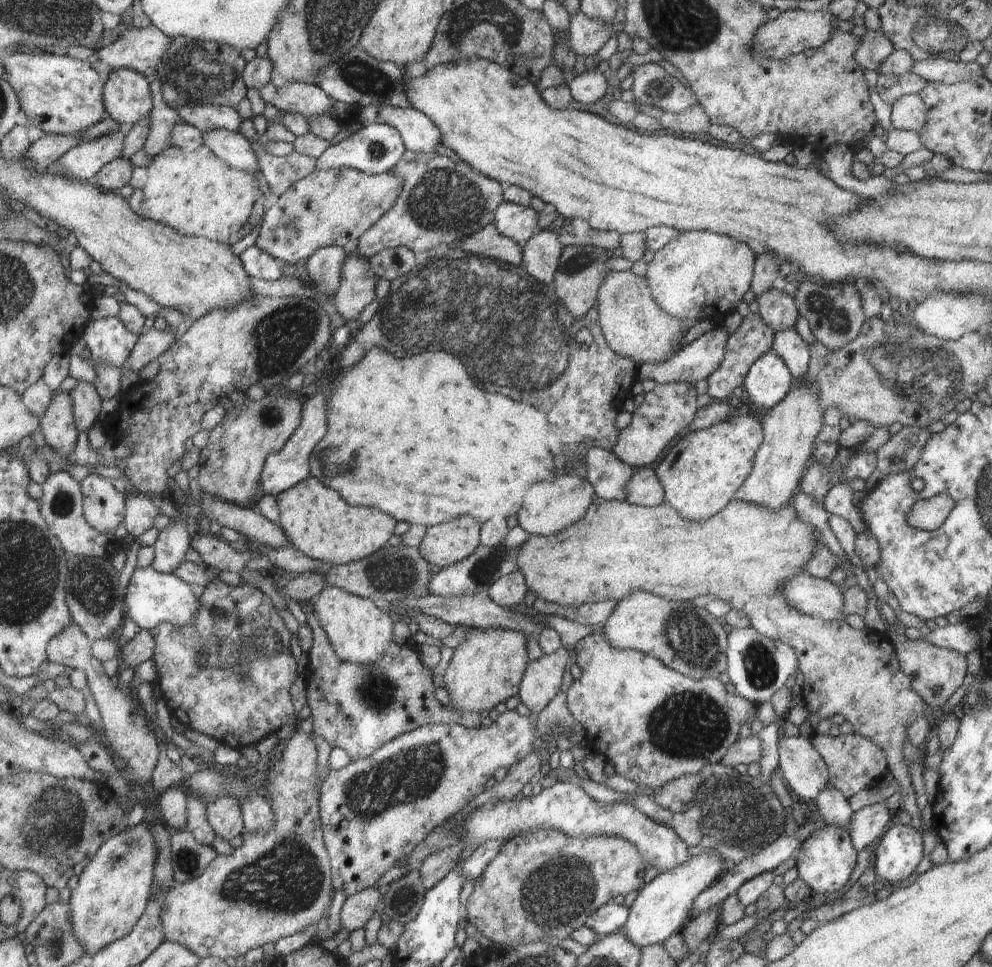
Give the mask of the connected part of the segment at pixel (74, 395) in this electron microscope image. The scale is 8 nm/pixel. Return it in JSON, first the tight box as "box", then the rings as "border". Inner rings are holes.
{"box":[69,381,102,433],"border":[[[79,381],[78,385],[69,392],[73,402],[73,417],[80,433],[88,432],[98,420],[102,401],[95,386],[86,381]]]}

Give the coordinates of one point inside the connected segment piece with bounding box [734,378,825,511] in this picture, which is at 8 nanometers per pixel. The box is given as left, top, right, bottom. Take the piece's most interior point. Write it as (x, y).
(790, 428)

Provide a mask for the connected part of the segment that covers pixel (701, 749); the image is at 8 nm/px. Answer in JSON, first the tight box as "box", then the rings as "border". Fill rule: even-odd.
{"box":[566,633,756,788],"border":[[[602,633],[590,634],[579,640],[573,648],[576,652],[576,664],[582,670],[582,676],[575,680],[566,692],[567,707],[572,713],[572,716],[582,724],[588,735],[588,740],[598,748],[598,752],[604,756],[606,762],[614,766],[615,774],[624,776],[632,782],[636,782],[640,786],[649,786],[650,788],[658,788],[669,783],[671,780],[676,780],[681,776],[687,774],[696,774],[700,772],[707,764],[718,763],[721,758],[726,754],[726,749],[738,740],[737,734],[740,726],[752,720],[756,716],[756,704],[751,703],[749,700],[742,698],[740,695],[732,694],[726,691],[726,687],[718,679],[700,679],[699,681],[688,678],[665,664],[662,664],[658,659],[644,654],[640,651],[632,649],[619,649],[612,643],[609,643],[606,635]]]}

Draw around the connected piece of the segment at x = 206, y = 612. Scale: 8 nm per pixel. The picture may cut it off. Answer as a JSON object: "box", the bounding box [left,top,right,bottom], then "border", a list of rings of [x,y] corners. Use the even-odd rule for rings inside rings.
{"box":[149,578,300,751],"border":[[[220,578],[212,579],[199,589],[199,607],[188,626],[160,623],[149,631],[155,642],[151,659],[157,670],[156,685],[170,714],[186,728],[241,751],[276,734],[282,726],[295,726],[290,687],[300,674],[296,671],[296,657],[291,653],[292,634],[270,598],[253,585],[231,587]]]}

